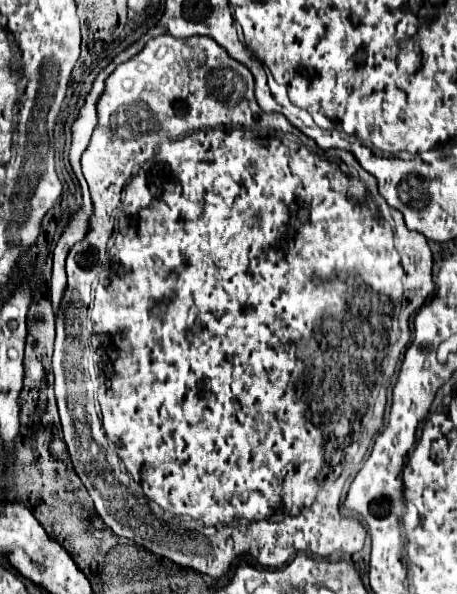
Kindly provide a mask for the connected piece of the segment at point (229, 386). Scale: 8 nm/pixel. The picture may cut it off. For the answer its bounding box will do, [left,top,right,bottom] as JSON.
[53,35,435,577]

